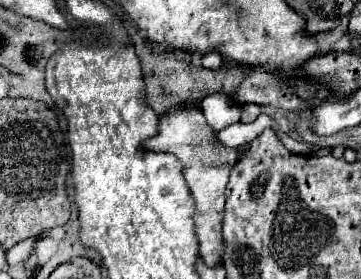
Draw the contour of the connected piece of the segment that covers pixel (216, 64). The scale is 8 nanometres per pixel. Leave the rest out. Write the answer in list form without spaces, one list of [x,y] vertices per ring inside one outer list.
[[[210,50],[210,52],[206,52],[206,54],[200,56],[200,62],[202,62],[202,66],[206,66],[206,68],[220,68],[222,56],[220,56],[216,50]]]

